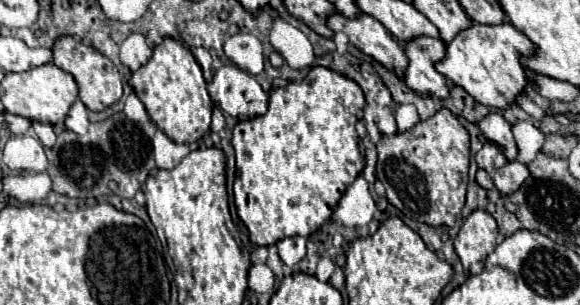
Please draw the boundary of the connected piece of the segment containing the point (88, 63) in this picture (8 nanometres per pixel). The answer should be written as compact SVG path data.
M62 36L56 40L54 48L54 64L66 72L70 72L78 84L80 90L80 100L84 102L84 106L88 110L106 110L108 106L112 106L114 102L118 102L122 98L122 80L120 80L120 72L116 70L116 66L112 64L112 60L108 60L106 56L102 56L96 48L86 46L82 42L76 42L72 36Z

